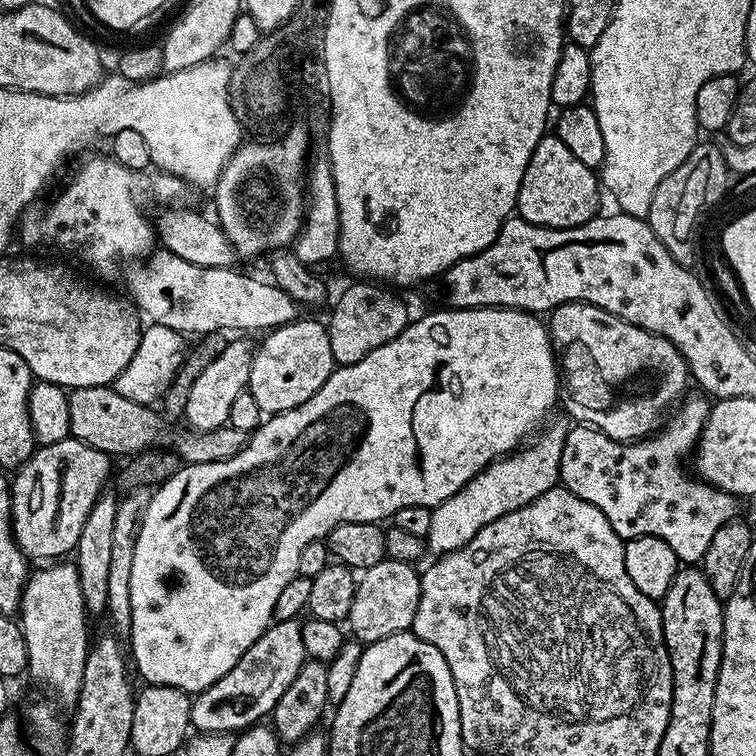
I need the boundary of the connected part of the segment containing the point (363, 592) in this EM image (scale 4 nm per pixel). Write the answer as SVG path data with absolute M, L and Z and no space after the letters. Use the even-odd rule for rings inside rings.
M384 560L370 566L359 577L354 603L350 605L347 627L352 627L351 635L367 646L382 638L390 638L390 634L407 632L414 622L414 614L418 614L418 598L420 597L421 573L406 562Z

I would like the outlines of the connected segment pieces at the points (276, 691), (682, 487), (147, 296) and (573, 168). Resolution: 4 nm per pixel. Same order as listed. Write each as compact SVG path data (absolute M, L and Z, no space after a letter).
M280 622L275 627L269 626L258 642L254 642L254 646L250 646L250 650L246 650L246 654L234 662L232 669L214 682L214 686L192 696L192 728L200 734L239 734L271 717L272 711L278 706L278 698L286 694L290 682L294 682L298 676L298 670L302 670L305 659L299 623Z
M685 395L675 405L674 411L663 421L659 431L651 436L645 436L642 440L631 442L615 440L602 430L592 428L588 424L573 423L571 425L573 428L569 427L564 434L559 479L559 483L574 494L578 494L578 498L598 506L598 510L606 514L606 522L614 526L614 534L618 534L621 540L627 542L643 536L662 538L662 542L666 542L666 546L674 550L677 561L688 566L703 561L714 534L718 534L718 530L722 530L726 522L735 520L738 516L737 497L714 487L713 484L706 483L695 475L692 477L684 473L684 459L687 456L689 459L695 453L702 430L706 426L710 407L707 395L692 395Z
M167 250L153 251L143 262L133 264L136 265L128 272L127 292L132 304L145 317L148 315L151 323L168 326L183 334L264 334L301 315L300 301L290 298L290 294L286 294L286 290L279 288L275 282L236 272L235 267L194 266L194 262L186 262Z
M545 134L538 146L534 146L534 154L524 171L516 212L519 219L543 228L573 228L593 220L601 211L600 192L602 196L597 173L578 162L578 158L570 154L566 142L554 134Z

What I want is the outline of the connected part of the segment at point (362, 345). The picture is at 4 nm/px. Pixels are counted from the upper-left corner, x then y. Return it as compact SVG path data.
M376 282L352 283L356 284L350 285L337 298L332 313L326 319L330 354L334 354L337 365L362 362L362 358L366 358L370 350L378 350L378 346L386 346L390 338L398 338L398 334L402 334L402 330L410 322L403 298L395 296L391 287L381 286Z

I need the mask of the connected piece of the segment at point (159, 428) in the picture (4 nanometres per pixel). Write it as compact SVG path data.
M109 385L71 389L68 392L68 405L71 439L86 446L94 446L94 450L102 450L113 458L119 456L128 458L148 449L167 449L177 454L184 464L226 462L226 458L234 458L238 450L248 445L249 433L234 430L234 426L229 424L205 432L189 430L184 426L173 426L155 407L130 401Z

